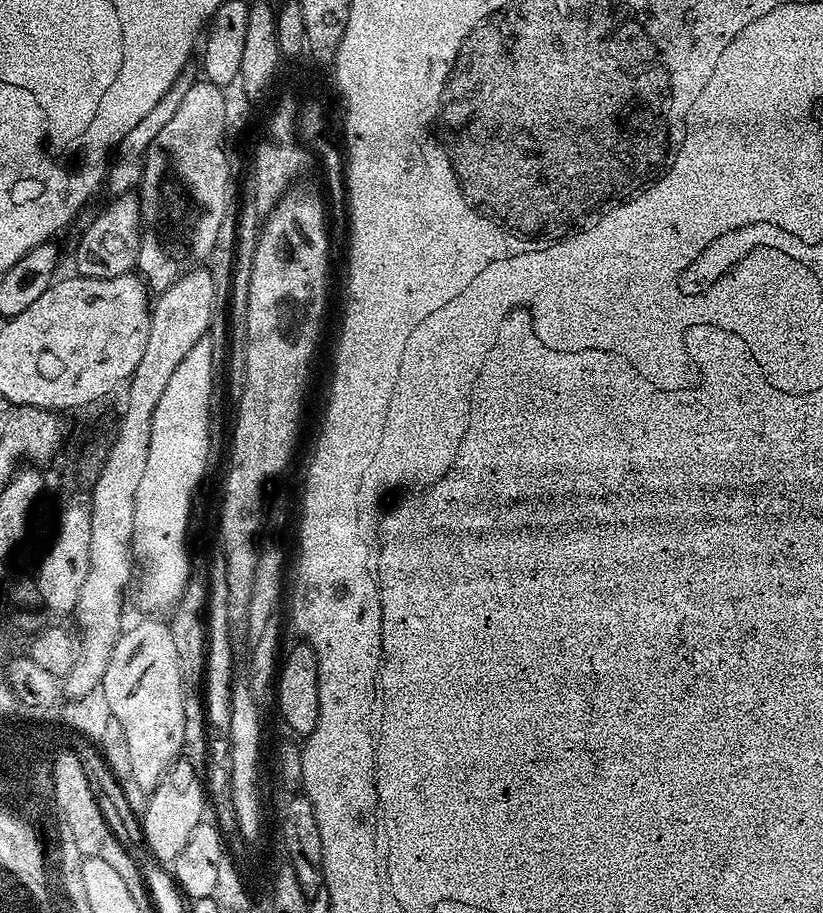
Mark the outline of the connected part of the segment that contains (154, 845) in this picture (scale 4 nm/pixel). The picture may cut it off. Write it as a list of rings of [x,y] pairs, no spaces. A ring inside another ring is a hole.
[[[187,758],[177,759],[176,763],[165,772],[164,776],[148,793],[148,801],[144,804],[144,840],[153,852],[155,859],[160,862],[171,862],[178,854],[182,854],[190,834],[194,834],[194,826],[198,826],[205,819],[206,787],[201,773],[196,773],[197,765]]]

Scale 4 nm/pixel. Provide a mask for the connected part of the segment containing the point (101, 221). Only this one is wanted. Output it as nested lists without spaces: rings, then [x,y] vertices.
[[[135,193],[113,197],[112,201],[83,232],[76,248],[75,271],[84,277],[112,278],[135,269],[141,246],[140,199]]]

